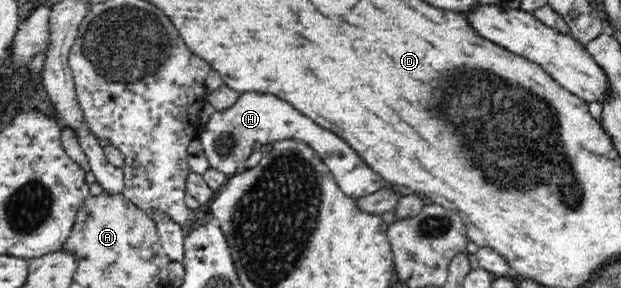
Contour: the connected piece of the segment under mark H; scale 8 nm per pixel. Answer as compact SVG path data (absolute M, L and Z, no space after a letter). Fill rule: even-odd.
M258 92L239 94L232 107L224 111L216 110L210 116L204 131L199 132L198 136L210 168L229 176L246 169L244 162L250 157L255 143L270 144L278 139L297 139L307 143L330 168L340 189L350 197L361 198L389 185L389 182L366 164L350 144L314 123L312 119L294 109L290 103L272 94Z

